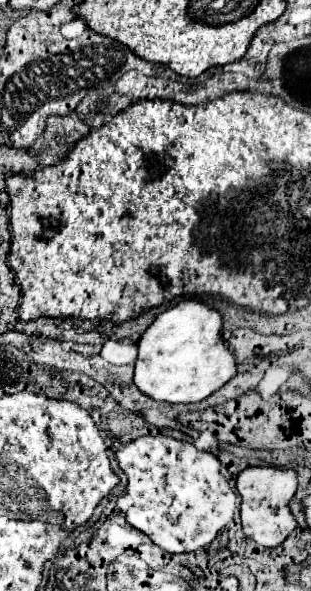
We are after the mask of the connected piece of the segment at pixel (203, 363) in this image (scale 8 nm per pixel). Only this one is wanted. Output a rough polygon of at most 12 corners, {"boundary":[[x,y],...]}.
{"boundary":[[194,298],[138,340],[134,384],[200,402],[236,372],[222,314]]}

